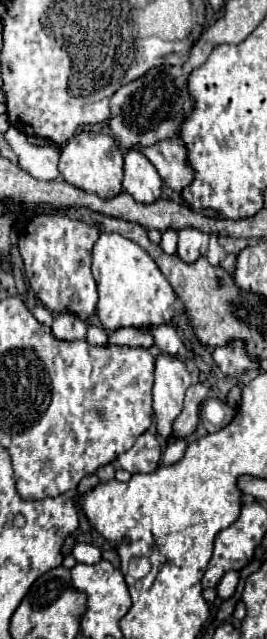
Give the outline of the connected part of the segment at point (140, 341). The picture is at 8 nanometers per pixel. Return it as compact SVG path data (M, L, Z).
M119 328L109 336L107 344L119 344L119 346L133 346L133 348L151 348L153 338L147 332L135 330L135 328Z

